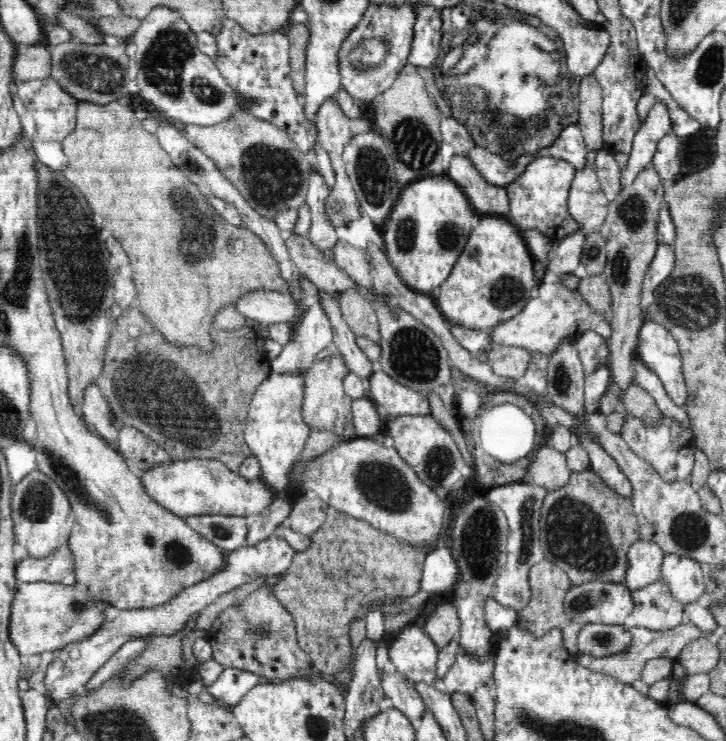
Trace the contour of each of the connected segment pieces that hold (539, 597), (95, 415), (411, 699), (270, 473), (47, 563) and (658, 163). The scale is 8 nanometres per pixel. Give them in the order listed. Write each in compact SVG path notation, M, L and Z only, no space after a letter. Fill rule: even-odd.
M544 558L530 569L529 585L531 588L531 601L517 612L517 622L515 624L528 629L530 633L534 633L539 638L550 632L551 628L562 629L566 632L563 640L564 649L568 653L578 654L578 630L580 628L572 626L574 620L567 616L565 604L562 601L564 594L572 586L566 572L558 565ZM568 632L572 632L572 634L568 634Z
M90 384L84 390L84 402L80 406L84 411L83 421L92 428L97 436L106 439L106 442L117 450L117 438L120 430L111 422L111 409L102 395L97 384Z
M394 668L385 669L380 676L382 676L381 688L392 700L393 706L417 724L428 708L412 683Z
M271 371L268 378L256 388L249 406L243 438L250 454L260 461L261 478L273 492L283 493L291 479L294 466L300 460L306 439L311 434L303 420L305 376L303 374L277 374Z
M69 545L49 555L29 556L15 564L15 580L23 583L67 583L74 574L75 560Z
M672 132L666 133L666 136L657 142L651 165L666 184L673 183L681 177L680 158L678 157L680 141L681 137Z

